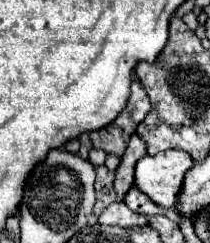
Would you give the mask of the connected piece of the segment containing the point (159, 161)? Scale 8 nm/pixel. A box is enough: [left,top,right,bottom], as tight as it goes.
[135,149,193,209]

